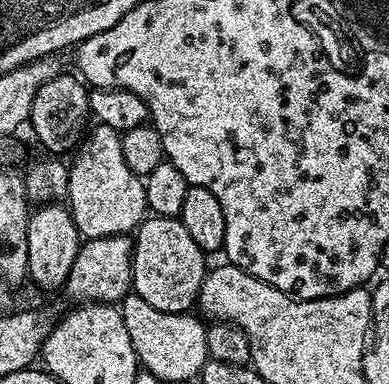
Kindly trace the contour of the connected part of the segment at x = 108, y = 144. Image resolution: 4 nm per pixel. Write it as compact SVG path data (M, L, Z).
M96 124L81 139L71 157L66 207L84 240L135 233L146 219L148 203L144 182L134 174L134 170L130 170L130 166L126 166L120 137L121 133L110 126Z

